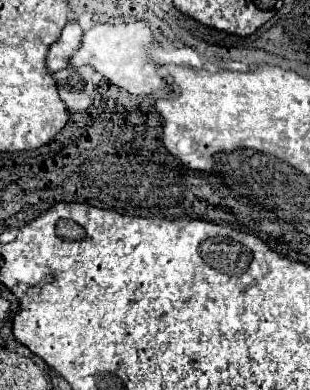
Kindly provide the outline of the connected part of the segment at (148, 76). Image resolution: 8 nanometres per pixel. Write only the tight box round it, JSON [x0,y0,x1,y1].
[69,22,165,94]

